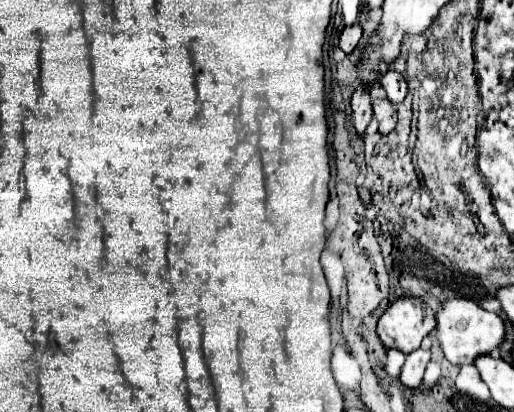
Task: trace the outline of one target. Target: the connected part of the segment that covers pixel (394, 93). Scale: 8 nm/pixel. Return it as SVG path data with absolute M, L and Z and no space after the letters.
M389 69L389 71L383 73L381 85L385 87L387 97L389 97L393 103L401 103L401 101L405 99L405 95L407 95L407 81L405 81L405 77L403 77L399 71L395 71L395 69Z

